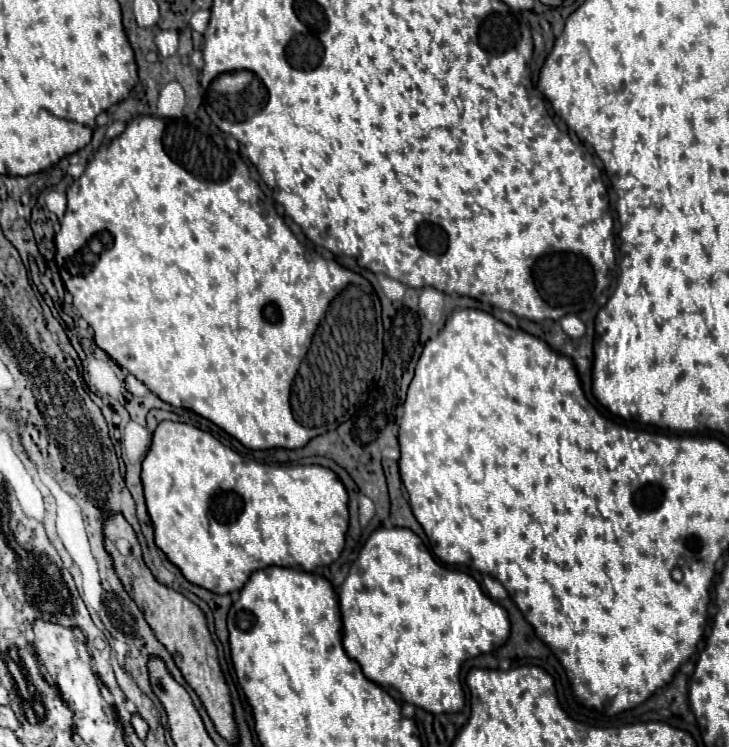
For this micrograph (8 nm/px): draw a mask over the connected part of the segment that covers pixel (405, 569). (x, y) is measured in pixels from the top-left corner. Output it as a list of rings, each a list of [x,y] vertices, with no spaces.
[[[380,527],[370,534],[338,590],[338,604],[344,650],[360,664],[364,676],[384,690],[396,692],[404,702],[432,714],[462,710],[464,692],[458,680],[462,662],[500,648],[510,634],[506,610],[482,594],[472,576],[436,562],[424,542],[408,528]]]

